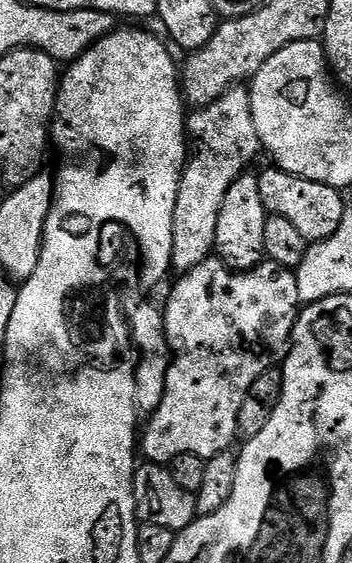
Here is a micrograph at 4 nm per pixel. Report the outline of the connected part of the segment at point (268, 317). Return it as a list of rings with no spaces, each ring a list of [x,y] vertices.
[[[213,255],[179,280],[168,297],[168,306],[162,309],[165,337],[172,349],[166,395],[162,395],[158,411],[147,418],[145,425],[148,426],[145,429],[143,426],[138,441],[139,452],[157,465],[168,465],[178,455],[189,453],[207,459],[233,448],[232,440],[238,437],[238,411],[242,411],[242,399],[246,399],[246,391],[250,391],[254,379],[273,368],[275,361],[272,360],[287,350],[302,305],[295,272],[267,259],[253,269],[237,271],[229,269]]]

